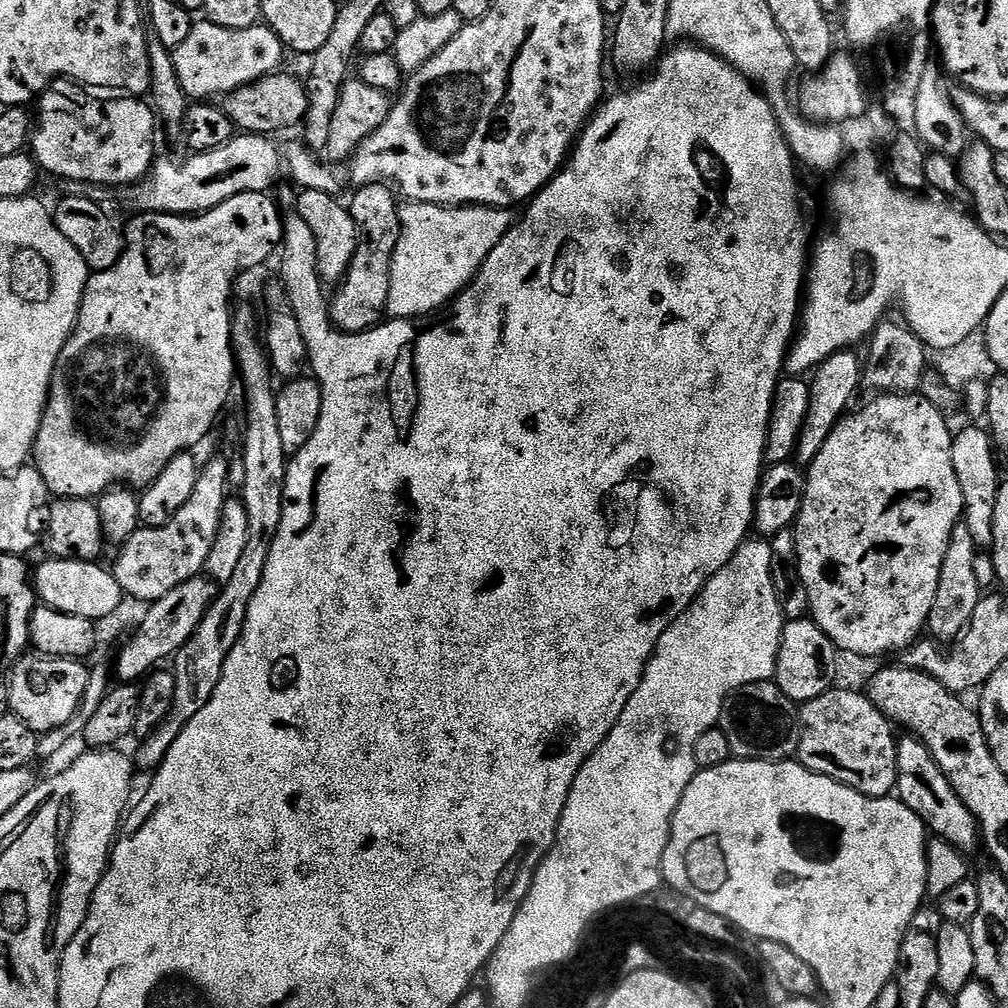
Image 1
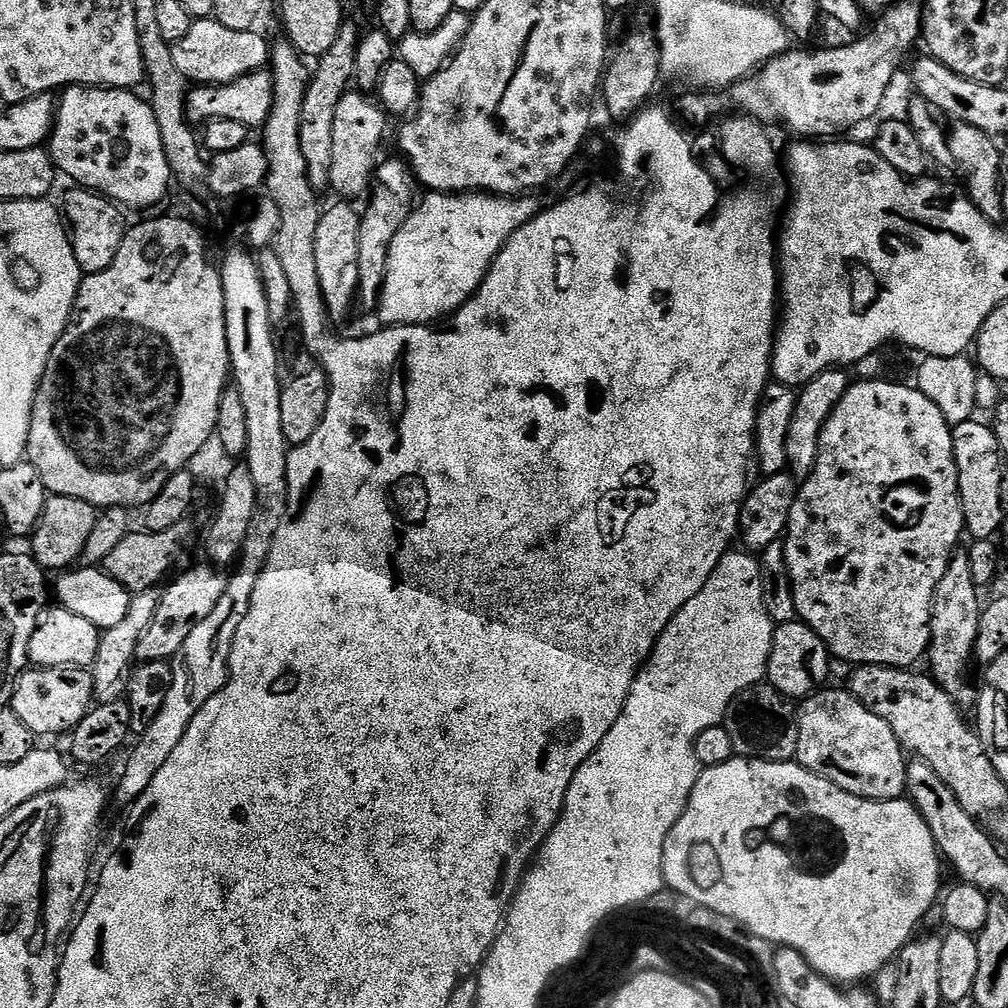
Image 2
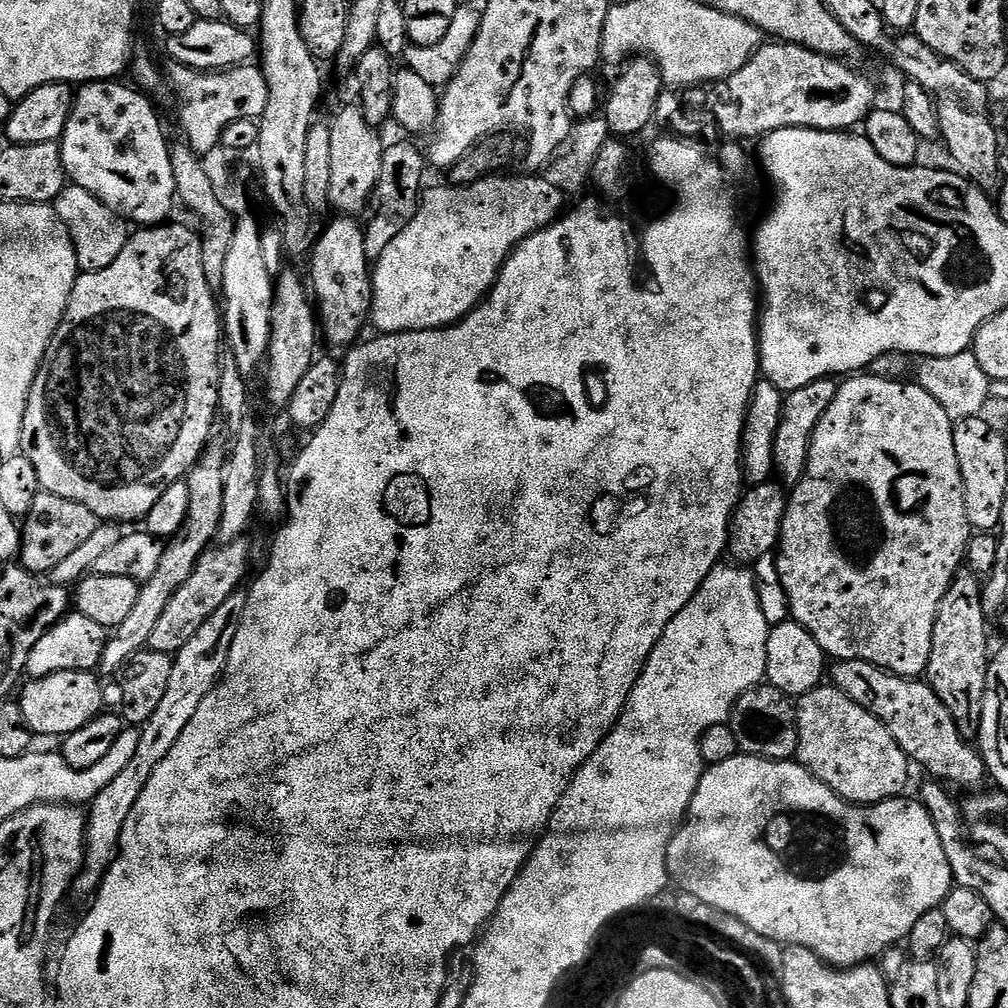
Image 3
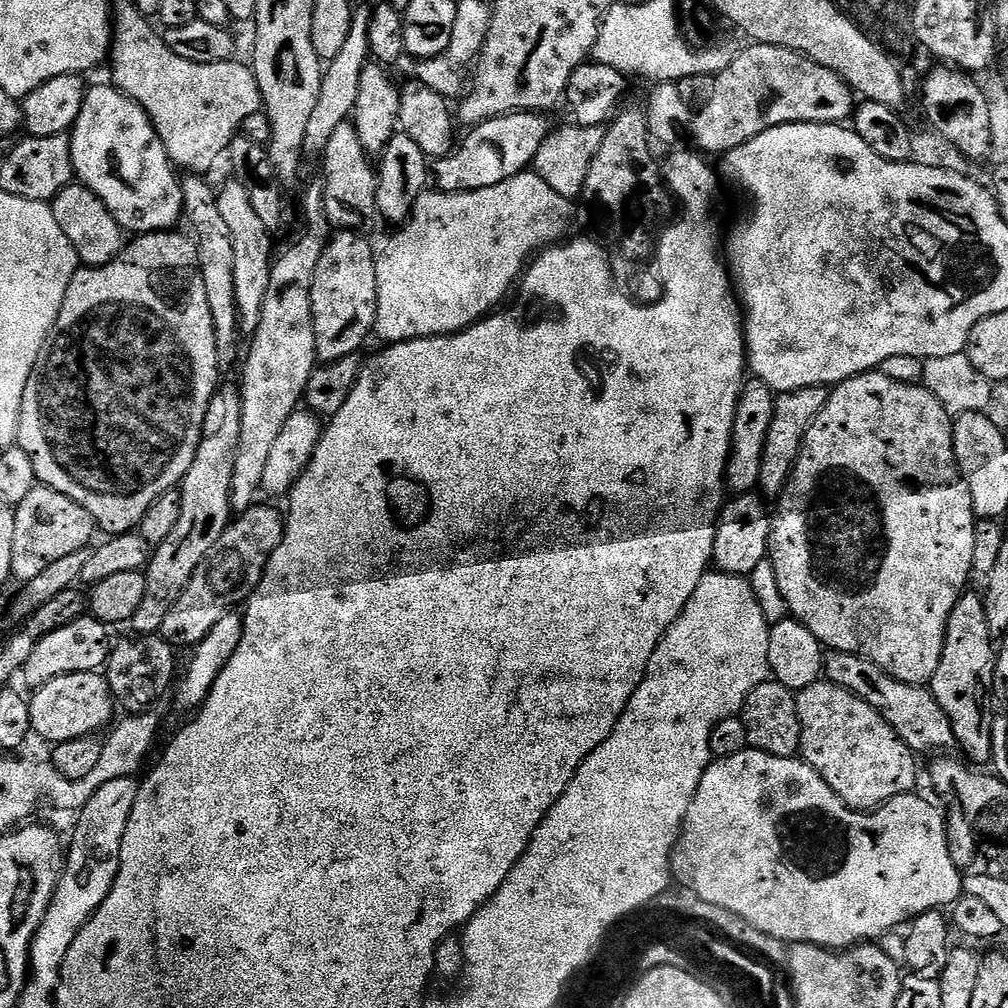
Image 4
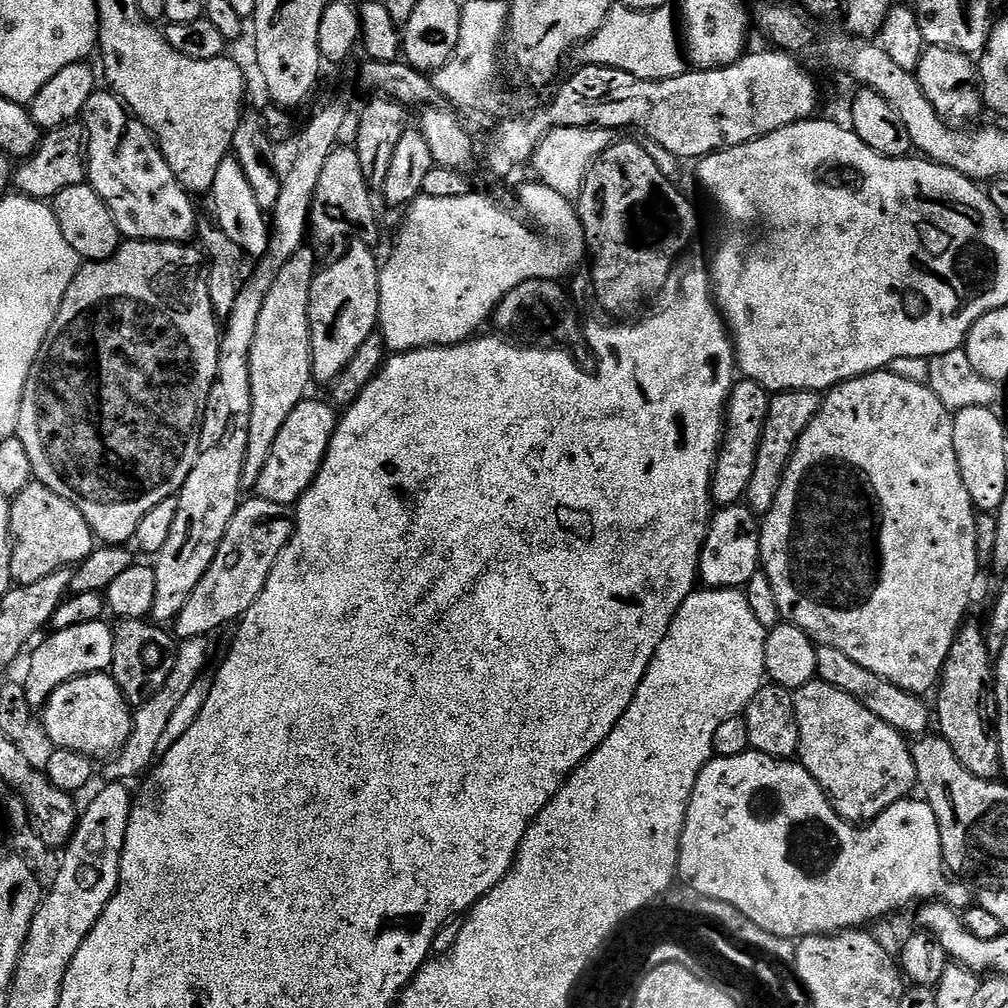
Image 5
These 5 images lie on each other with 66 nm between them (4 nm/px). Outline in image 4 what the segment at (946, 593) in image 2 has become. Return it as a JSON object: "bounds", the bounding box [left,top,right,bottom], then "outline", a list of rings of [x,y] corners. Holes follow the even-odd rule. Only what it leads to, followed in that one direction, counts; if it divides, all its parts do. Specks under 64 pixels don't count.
{"bounds":[930,590,996,765],"outline":[[[971,590],[960,596],[956,605],[948,615],[944,627],[944,649],[930,681],[930,691],[938,706],[942,706],[942,714],[950,720],[952,733],[956,739],[955,747],[961,748],[973,765],[987,765],[992,758],[992,726],[990,712],[984,709],[984,703],[990,696],[984,693],[984,680],[991,681],[996,671],[994,655],[994,637],[988,629],[983,616],[983,602],[979,595]]]}

